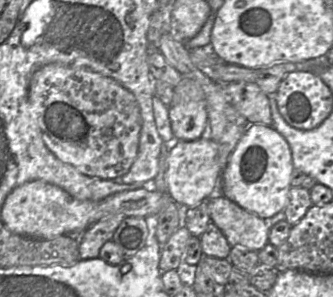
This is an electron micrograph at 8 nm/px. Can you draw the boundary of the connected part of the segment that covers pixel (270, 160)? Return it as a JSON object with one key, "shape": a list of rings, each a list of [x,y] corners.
{"shape":[[[250,124],[222,171],[221,193],[243,209],[262,219],[270,219],[289,202],[293,170],[292,153],[286,139],[272,126]]]}

